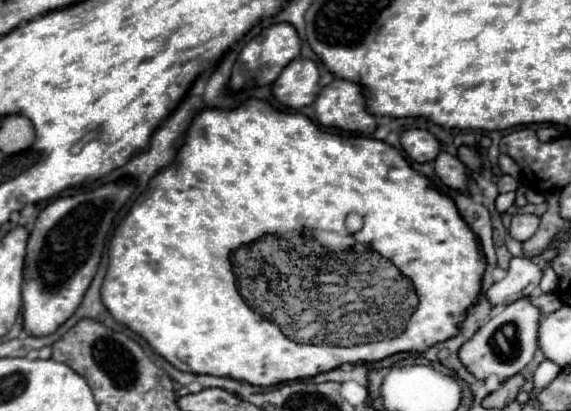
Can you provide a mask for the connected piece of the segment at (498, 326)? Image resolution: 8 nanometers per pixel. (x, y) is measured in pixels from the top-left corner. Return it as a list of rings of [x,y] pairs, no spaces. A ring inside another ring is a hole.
[[[528,298],[516,300],[506,308],[498,310],[468,342],[458,350],[460,362],[476,380],[486,380],[490,374],[498,376],[500,382],[522,372],[538,348],[538,318],[540,310],[528,302]]]

